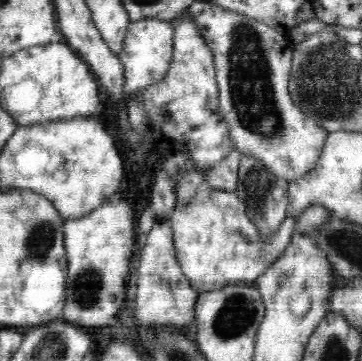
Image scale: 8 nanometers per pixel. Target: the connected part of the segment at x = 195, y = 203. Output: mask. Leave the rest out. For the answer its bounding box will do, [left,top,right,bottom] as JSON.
[169,170,295,293]

